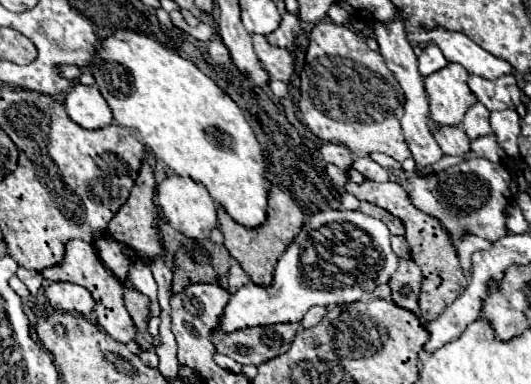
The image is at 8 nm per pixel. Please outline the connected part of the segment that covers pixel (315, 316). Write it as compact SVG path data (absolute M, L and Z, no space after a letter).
M311 307L311 309L307 311L307 315L303 317L301 325L303 325L305 329L311 329L311 327L315 327L315 325L321 321L321 317L323 317L325 313L327 313L327 311L325 311L323 307Z

